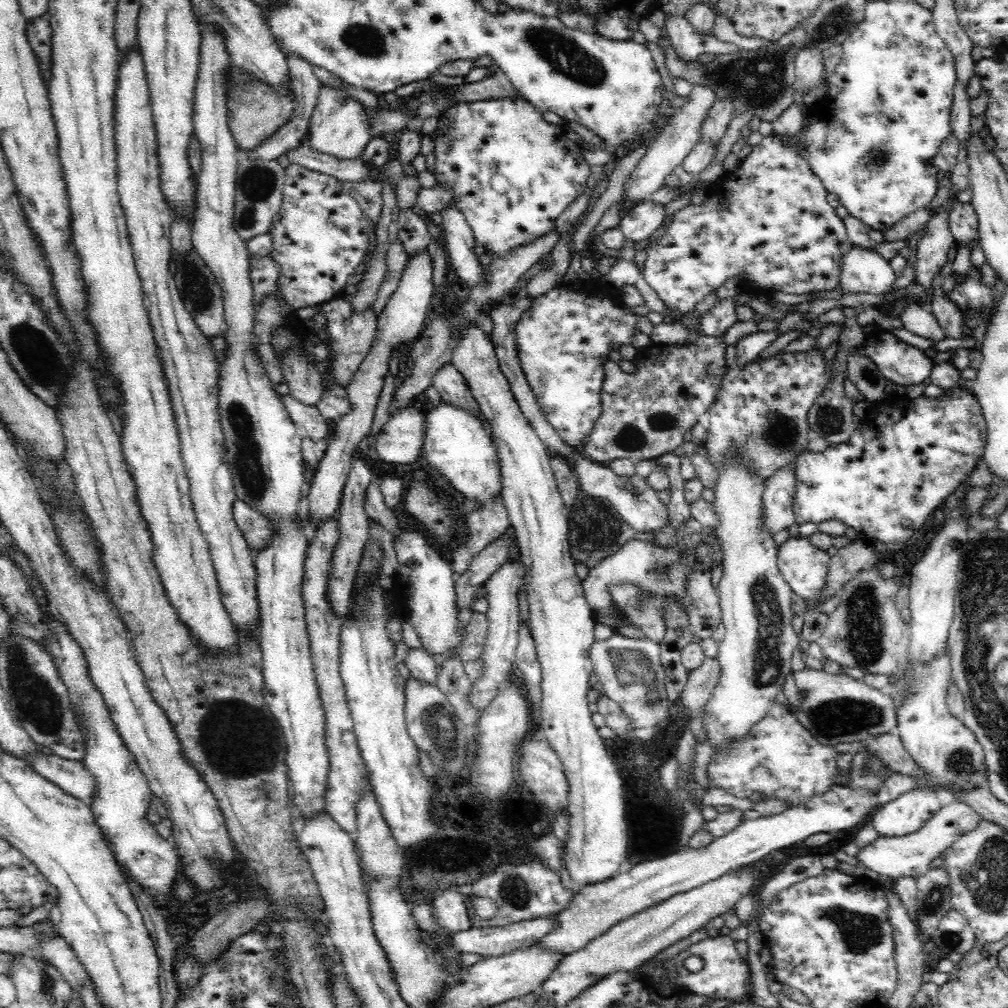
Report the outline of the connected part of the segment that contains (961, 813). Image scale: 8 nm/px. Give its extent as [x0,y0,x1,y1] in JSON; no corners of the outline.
[854,800,981,879]

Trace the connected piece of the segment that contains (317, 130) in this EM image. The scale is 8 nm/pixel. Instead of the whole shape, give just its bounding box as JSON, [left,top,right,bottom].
[306,86,371,160]

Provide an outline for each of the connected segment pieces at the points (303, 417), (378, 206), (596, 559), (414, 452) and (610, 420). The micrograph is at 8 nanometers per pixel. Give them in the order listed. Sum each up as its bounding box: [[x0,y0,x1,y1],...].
[[281,395,328,455],[342,179,382,224],[568,496,635,570],[375,406,425,464],[580,335,728,465]]

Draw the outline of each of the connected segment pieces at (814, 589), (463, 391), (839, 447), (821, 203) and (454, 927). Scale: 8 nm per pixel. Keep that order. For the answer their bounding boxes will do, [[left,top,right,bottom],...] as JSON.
[[777,536,831,602],[432,363,491,438],[792,386,987,552],[643,135,853,321],[432,888,470,932]]

